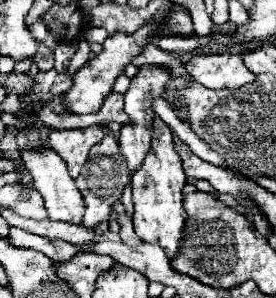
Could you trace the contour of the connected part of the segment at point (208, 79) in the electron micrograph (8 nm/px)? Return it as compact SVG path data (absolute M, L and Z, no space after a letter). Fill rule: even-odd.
M194 54L184 64L188 76L210 90L240 88L254 80L254 74L236 54Z

